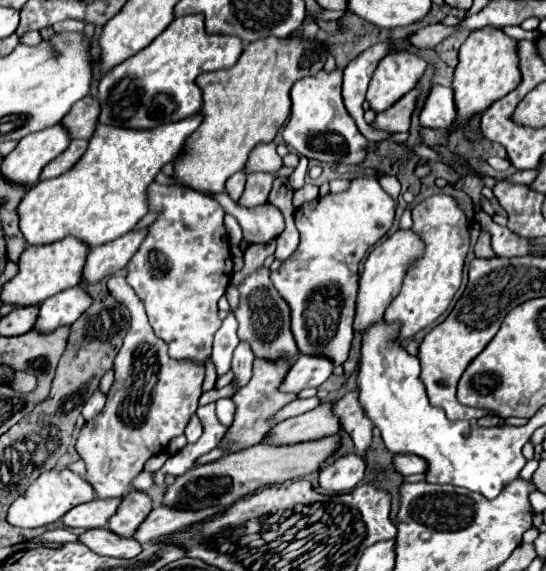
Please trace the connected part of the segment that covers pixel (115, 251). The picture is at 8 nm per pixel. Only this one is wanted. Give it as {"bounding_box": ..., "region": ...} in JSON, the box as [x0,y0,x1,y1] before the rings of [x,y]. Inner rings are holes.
{"bounding_box":[83,230,145,282],"region":[[[145,230],[141,232],[127,232],[119,240],[111,244],[103,244],[103,248],[91,248],[87,254],[87,262],[83,268],[83,282],[99,282],[105,276],[113,276],[115,272],[123,270],[131,256],[137,252],[139,244],[143,242]]]}

